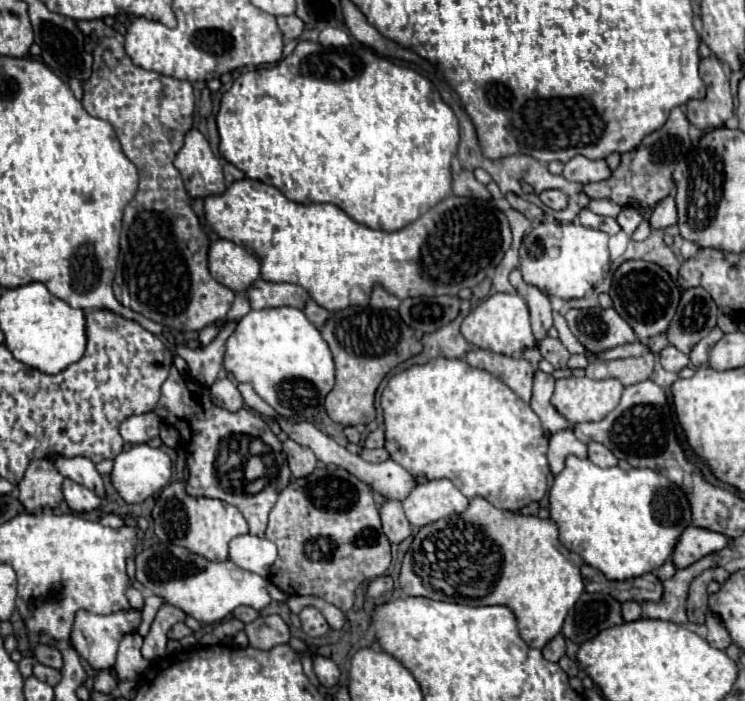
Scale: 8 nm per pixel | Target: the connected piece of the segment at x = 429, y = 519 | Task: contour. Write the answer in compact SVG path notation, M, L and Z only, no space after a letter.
M433 479L421 483L403 501L405 515L415 527L435 523L437 519L443 519L451 513L463 513L467 505L469 499L449 479Z

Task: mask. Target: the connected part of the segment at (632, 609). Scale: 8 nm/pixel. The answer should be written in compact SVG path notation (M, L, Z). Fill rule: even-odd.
M637 601L623 603L623 619L625 621L635 621L639 617L641 617L641 605Z

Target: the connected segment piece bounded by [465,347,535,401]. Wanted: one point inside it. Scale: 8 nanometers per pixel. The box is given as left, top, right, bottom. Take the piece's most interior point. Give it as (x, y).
(517, 374)

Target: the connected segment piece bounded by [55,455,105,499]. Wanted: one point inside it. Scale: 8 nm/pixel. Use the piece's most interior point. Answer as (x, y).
(81, 470)

